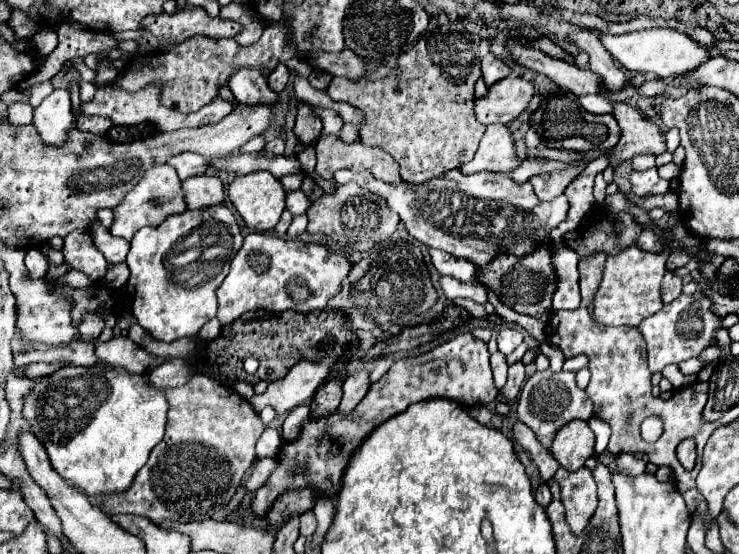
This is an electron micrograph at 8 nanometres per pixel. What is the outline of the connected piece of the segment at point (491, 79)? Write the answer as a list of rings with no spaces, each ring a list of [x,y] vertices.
[[[491,52],[481,58],[481,70],[483,70],[483,80],[485,80],[487,86],[491,86],[497,80],[509,76],[509,72],[511,72],[511,68],[501,58],[493,56]]]

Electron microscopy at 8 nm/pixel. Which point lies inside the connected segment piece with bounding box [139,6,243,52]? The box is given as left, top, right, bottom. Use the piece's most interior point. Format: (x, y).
(189, 21)

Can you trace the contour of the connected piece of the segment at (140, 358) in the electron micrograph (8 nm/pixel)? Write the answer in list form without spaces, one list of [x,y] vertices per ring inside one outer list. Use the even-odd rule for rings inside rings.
[[[113,336],[107,342],[101,342],[97,338],[97,340],[91,340],[91,342],[95,344],[95,354],[103,362],[123,366],[123,368],[127,368],[127,372],[149,374],[155,366],[165,362],[165,358],[155,358],[155,356],[147,354],[141,346],[137,346],[127,336]]]

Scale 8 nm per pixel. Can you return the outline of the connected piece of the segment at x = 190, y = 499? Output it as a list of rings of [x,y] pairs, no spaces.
[[[195,374],[179,388],[165,388],[165,392],[169,402],[165,436],[127,490],[101,494],[95,500],[105,514],[139,514],[161,522],[213,518],[227,506],[243,472],[255,460],[255,442],[265,424],[243,396],[203,374]]]

